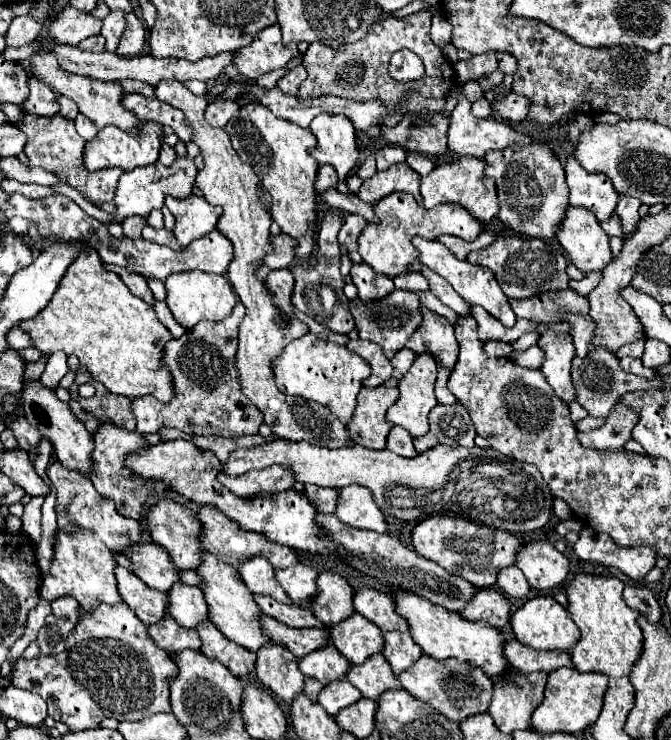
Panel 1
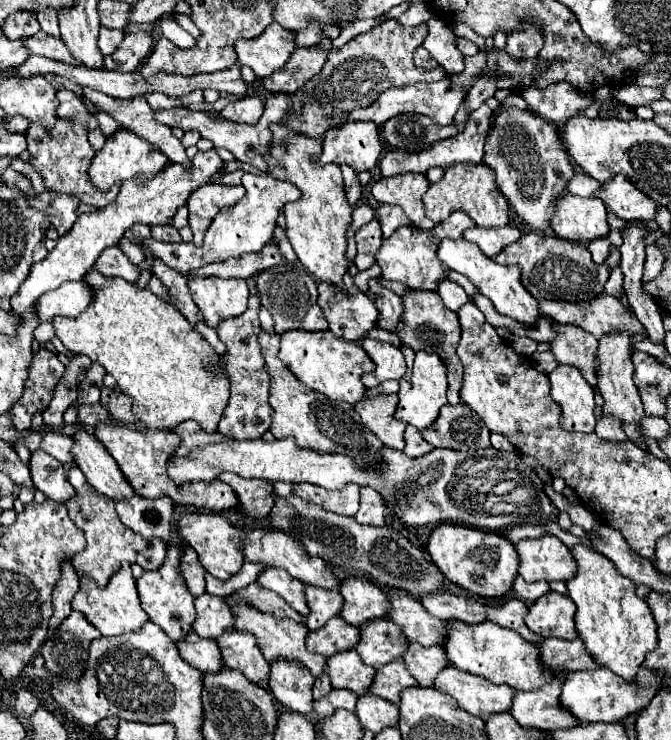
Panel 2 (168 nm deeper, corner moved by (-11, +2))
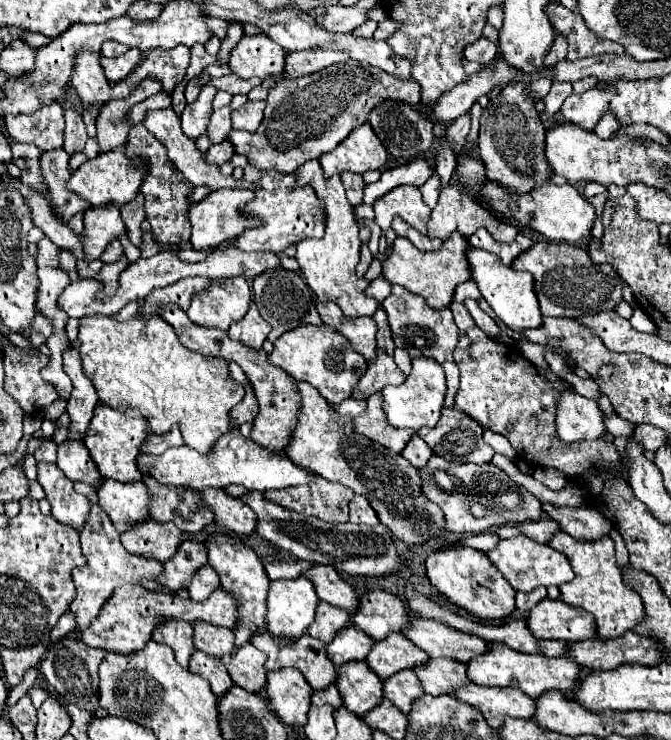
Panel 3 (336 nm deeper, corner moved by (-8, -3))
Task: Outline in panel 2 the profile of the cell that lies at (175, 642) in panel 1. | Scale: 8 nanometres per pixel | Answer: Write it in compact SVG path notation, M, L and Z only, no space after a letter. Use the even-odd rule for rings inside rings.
M196 632L188 634L188 638L184 638L184 642L178 642L178 650L180 656L194 668L198 668L204 674L214 674L220 672L224 668L222 662L222 654L218 650L216 640L200 640L196 636Z

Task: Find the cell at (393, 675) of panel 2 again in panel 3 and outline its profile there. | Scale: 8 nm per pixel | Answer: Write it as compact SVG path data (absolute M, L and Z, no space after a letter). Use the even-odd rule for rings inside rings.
M403 669L383 681L383 697L403 713L407 713L411 709L411 703L421 695L423 687L411 669Z

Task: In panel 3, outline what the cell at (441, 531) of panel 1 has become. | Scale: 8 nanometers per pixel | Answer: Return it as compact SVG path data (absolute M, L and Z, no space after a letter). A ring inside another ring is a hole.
M445 547L431 553L425 561L429 581L455 605L481 619L503 619L515 609L515 591L505 577L489 563L487 553L471 547Z

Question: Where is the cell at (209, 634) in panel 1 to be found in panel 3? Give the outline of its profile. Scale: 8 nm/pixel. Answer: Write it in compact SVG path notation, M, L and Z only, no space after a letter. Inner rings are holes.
M243 643L233 653L223 655L221 661L227 667L233 683L243 687L245 691L259 693L261 687L265 685L267 655L257 647L253 647L251 643Z

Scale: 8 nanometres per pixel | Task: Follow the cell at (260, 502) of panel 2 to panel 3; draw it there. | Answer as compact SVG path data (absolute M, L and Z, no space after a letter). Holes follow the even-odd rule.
M215 487L203 489L201 495L205 503L213 509L217 525L237 535L253 533L257 525L257 517L253 515L253 509L249 505L239 501L239 497L229 497L225 489L215 489Z

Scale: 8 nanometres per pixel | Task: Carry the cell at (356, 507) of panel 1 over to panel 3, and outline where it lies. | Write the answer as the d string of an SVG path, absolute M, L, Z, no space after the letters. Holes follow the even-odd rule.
M355 495L349 503L349 513L351 513L351 519L353 523L365 523L365 525L377 525L379 519L373 511L373 507L369 505L369 501L361 495Z

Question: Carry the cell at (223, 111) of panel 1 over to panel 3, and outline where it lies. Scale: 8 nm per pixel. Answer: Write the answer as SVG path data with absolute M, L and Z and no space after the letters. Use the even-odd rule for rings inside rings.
M247 101L243 107L239 107L231 113L233 129L245 129L245 131L255 133L263 119L263 109L265 109L265 101L257 101L257 103Z

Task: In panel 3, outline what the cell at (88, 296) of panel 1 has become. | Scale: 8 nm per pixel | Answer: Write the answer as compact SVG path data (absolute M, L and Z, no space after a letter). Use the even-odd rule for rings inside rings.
M115 315L85 317L81 319L77 339L83 371L93 381L99 399L117 411L139 409L155 435L165 435L179 425L185 445L205 455L213 443L231 429L229 411L243 399L243 385L229 375L229 363L225 359L211 359L181 345L173 327L169 327L169 323L165 323L161 317L155 315L153 319L141 319L141 315L135 315L129 321L117 321Z

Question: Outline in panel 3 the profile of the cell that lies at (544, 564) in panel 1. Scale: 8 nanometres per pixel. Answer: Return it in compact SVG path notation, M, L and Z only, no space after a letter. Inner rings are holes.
M517 535L517 537L511 537L511 539L499 541L499 545L493 551L489 551L487 555L515 591L529 593L539 585L543 585L543 587L557 585L559 587L561 583L571 581L575 577L569 561L563 553L555 551L553 547L549 547L545 543L537 543L537 541L533 541L525 535Z

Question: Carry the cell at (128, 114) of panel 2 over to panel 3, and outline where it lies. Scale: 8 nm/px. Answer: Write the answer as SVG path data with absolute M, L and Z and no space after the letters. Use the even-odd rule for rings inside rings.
M173 109L149 111L149 113L145 113L143 123L145 123L145 127L149 129L149 133L153 133L157 139L161 139L161 143L163 143L165 149L167 149L169 159L175 163L175 167L185 175L185 179L187 179L189 183L193 183L193 185L207 185L207 187L211 187L211 191L223 189L223 187L231 187L231 189L235 189L235 187L247 189L247 187L249 187L249 189L251 189L251 185L249 185L247 181L235 181L233 177L223 177L223 175L219 173L219 167L205 165L203 153L195 147L195 141L191 141L189 137L183 135L183 131L181 131L181 119L179 119L179 115L177 115Z

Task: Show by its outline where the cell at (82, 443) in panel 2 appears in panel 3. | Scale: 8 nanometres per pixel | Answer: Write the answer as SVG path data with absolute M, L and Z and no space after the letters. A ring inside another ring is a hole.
M103 479L97 487L101 509L111 517L117 531L127 531L131 525L149 517L149 493L143 483L119 483Z

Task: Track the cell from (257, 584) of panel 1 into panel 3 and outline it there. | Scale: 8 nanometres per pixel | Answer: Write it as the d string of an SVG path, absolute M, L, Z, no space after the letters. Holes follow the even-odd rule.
M305 577L271 581L269 597L267 597L267 629L281 643L289 643L289 641L299 639L307 631L307 627L313 623L317 603L319 603L319 597L317 597L311 581Z

